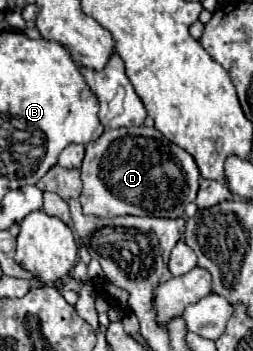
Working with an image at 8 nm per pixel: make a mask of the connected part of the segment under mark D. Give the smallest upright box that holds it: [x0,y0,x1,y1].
[80,128,200,218]

